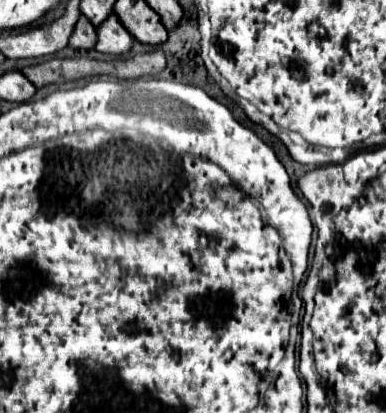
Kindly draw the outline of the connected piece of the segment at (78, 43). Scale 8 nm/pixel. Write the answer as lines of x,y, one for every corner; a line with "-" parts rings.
81,17
75,25
75,31
69,39
69,47
73,49
93,49
95,47
95,27
87,17

